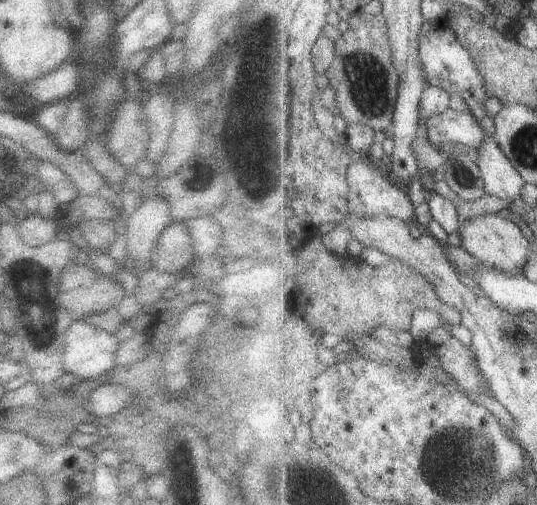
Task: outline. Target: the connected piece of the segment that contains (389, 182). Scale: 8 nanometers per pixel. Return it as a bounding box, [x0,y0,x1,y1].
[347,155,415,223]

